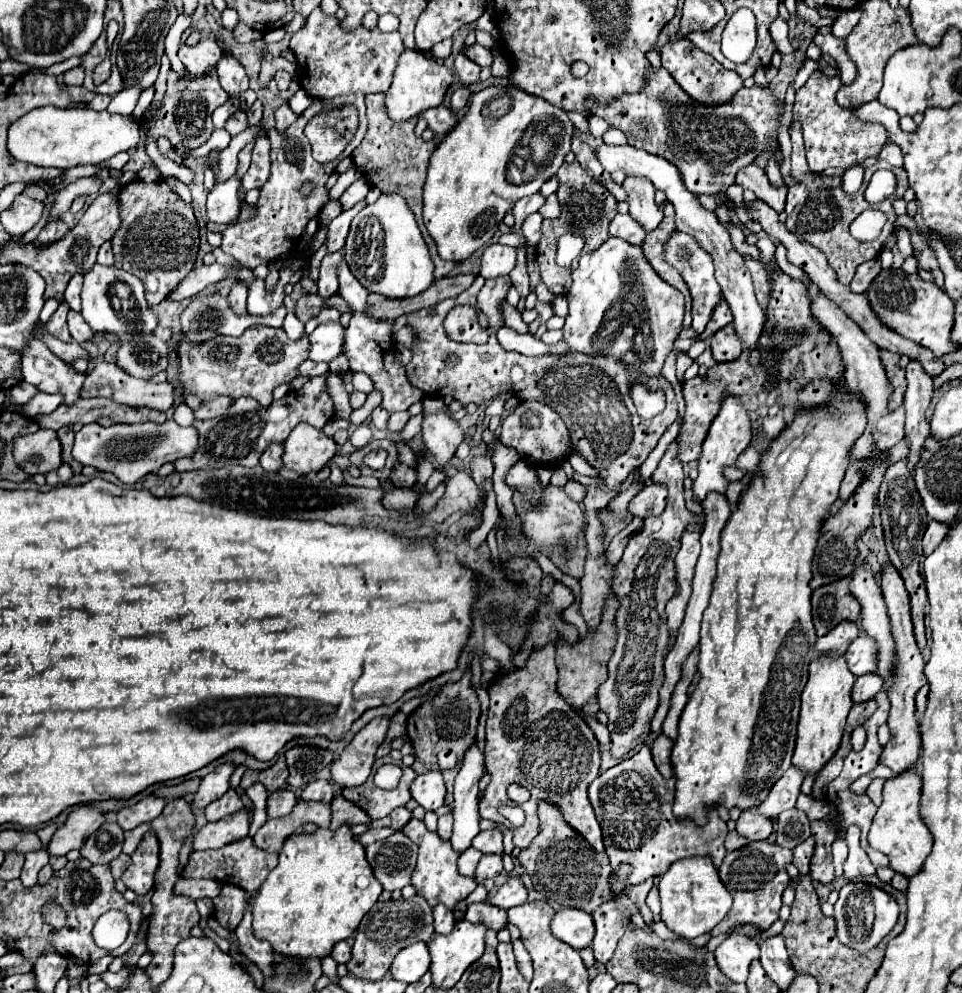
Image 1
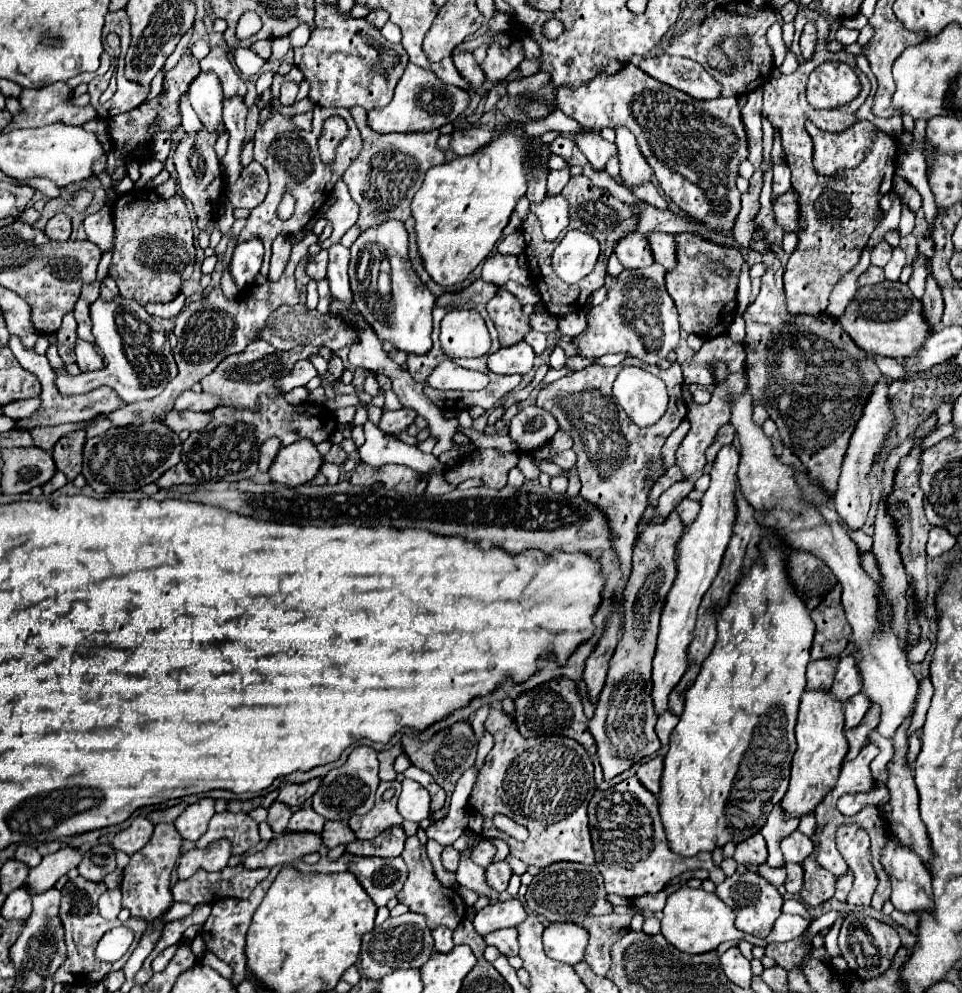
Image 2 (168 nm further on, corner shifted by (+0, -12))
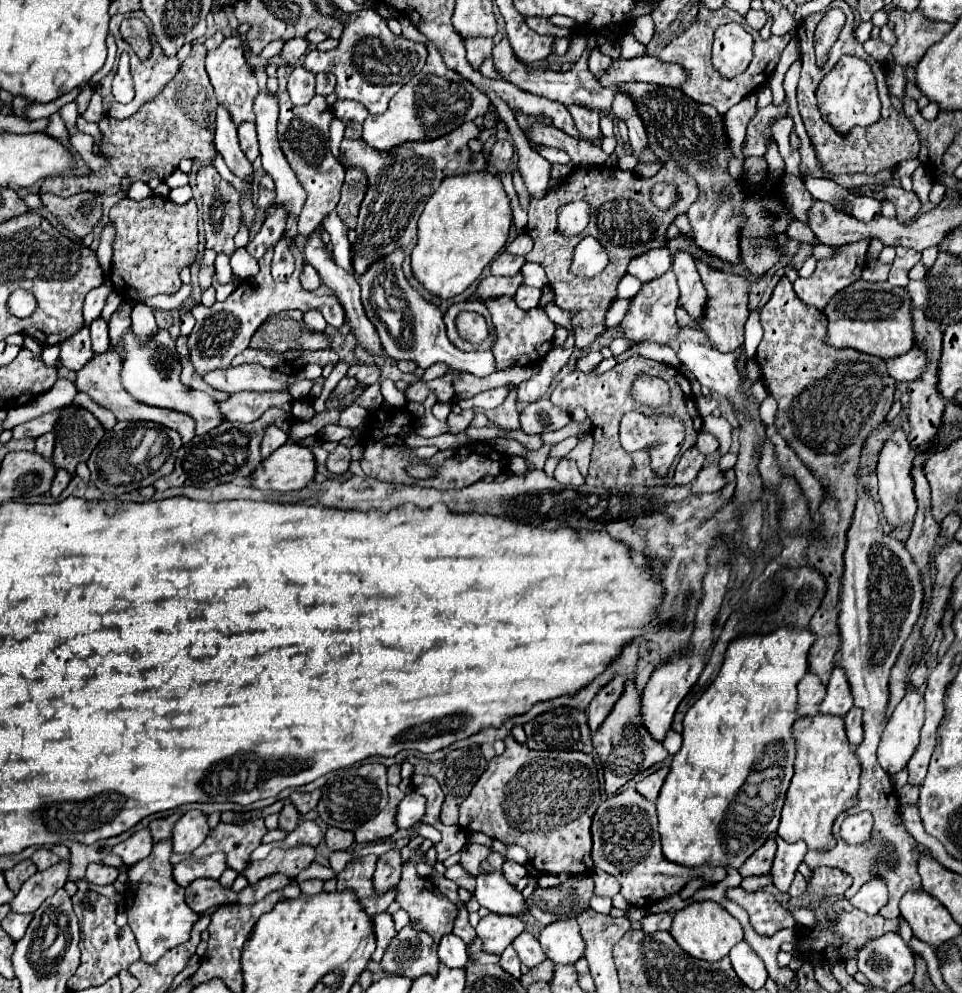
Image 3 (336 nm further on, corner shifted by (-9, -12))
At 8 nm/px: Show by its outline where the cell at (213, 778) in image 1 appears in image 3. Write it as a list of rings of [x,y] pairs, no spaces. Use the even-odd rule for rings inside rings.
[[[193,809],[193,811],[187,811],[177,823],[175,823],[175,829],[173,829],[173,851],[175,853],[193,853],[201,843],[203,839],[207,839],[209,835],[209,823],[207,823],[207,815],[199,809]]]

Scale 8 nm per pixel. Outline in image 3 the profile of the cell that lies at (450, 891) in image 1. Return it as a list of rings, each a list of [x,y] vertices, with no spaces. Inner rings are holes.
[[[413,849],[413,857],[403,865],[403,877],[397,885],[397,901],[401,903],[401,909],[405,909],[411,917],[411,925],[419,931],[427,931],[435,941],[439,941],[445,933],[449,933],[453,929],[453,921],[459,915],[459,909],[453,901],[449,901],[443,893],[439,893],[439,889],[429,883],[425,877],[417,875],[417,863],[423,857],[421,849]]]

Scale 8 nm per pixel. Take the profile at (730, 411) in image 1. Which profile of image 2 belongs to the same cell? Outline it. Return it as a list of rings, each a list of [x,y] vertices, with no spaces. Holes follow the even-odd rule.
[[[726,445],[720,449],[714,467],[712,467],[712,483],[710,489],[700,499],[702,507],[692,525],[686,527],[686,537],[680,545],[680,561],[678,561],[678,577],[670,589],[662,621],[658,633],[658,645],[652,661],[652,699],[656,715],[662,715],[668,709],[668,695],[682,679],[688,669],[688,647],[694,639],[694,627],[698,617],[698,607],[704,593],[710,589],[714,577],[718,575],[722,555],[730,541],[730,531],[734,523],[734,487],[736,487],[736,469],[738,469],[738,449]]]

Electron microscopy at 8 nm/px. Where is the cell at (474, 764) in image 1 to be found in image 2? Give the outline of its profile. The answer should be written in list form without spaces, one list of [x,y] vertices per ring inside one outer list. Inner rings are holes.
[[[468,851],[460,853],[460,865],[458,865],[456,877],[458,877],[458,883],[462,887],[474,891],[480,897],[488,897],[490,903],[498,901],[498,893],[494,889],[490,889],[490,885],[486,883],[484,869],[478,867],[478,865],[474,865],[474,863],[470,863],[470,853]]]

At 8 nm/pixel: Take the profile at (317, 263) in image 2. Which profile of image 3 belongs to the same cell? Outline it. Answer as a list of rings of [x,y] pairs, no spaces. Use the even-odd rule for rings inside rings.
[[[305,263],[305,267],[303,267],[303,273],[301,273],[301,285],[303,285],[303,289],[307,289],[307,291],[313,291],[313,289],[321,287],[319,273],[317,273],[309,263]]]

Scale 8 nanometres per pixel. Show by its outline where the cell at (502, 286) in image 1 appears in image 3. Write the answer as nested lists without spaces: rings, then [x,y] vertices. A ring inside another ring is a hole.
[[[507,295],[499,297],[499,299],[489,299],[489,301],[485,301],[485,305],[491,311],[493,325],[499,329],[499,337],[493,347],[493,355],[497,359],[497,369],[505,369],[511,365],[529,365],[533,361],[541,361],[547,355],[547,351],[551,349],[551,343],[553,343],[555,323],[549,321],[549,317],[545,315],[545,311],[541,307],[523,311],[517,307],[513,297],[507,297]]]

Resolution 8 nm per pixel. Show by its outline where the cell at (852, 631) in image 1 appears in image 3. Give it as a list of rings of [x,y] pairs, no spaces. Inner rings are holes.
[[[811,671],[799,681],[799,715],[815,715],[819,713],[819,703],[823,701],[823,695],[827,693],[827,687],[819,683],[817,675],[811,675]]]

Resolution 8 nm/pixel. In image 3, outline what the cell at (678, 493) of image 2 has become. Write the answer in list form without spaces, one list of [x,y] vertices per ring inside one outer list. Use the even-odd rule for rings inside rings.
[[[707,465],[701,469],[701,473],[695,477],[691,483],[691,493],[701,495],[701,493],[717,493],[725,485],[723,473],[719,471],[719,465]]]

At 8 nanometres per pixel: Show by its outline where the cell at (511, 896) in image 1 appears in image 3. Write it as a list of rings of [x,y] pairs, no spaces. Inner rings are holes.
[[[489,913],[475,927],[477,935],[483,939],[483,951],[487,953],[503,953],[505,947],[525,929],[525,921],[521,917],[511,915],[495,915]]]

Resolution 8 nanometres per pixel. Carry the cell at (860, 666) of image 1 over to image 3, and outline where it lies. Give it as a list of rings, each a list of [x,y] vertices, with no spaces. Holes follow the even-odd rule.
[[[835,667],[829,685],[827,685],[827,695],[821,703],[819,713],[829,713],[829,715],[845,715],[853,707],[851,699],[851,687],[847,687],[847,675],[843,667]]]

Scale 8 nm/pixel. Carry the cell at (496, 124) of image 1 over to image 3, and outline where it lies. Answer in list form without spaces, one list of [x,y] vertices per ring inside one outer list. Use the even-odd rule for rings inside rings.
[[[483,171],[443,179],[419,217],[419,239],[411,253],[415,277],[425,285],[425,289],[441,299],[463,293],[481,277],[485,265],[505,247],[511,221],[511,199],[497,173]]]

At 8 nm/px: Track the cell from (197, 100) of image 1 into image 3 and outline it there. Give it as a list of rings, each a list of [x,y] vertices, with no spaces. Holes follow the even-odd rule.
[[[203,165],[197,171],[197,189],[201,191],[203,199],[203,229],[205,229],[205,239],[207,247],[215,251],[225,251],[227,255],[233,253],[235,243],[233,237],[239,231],[239,219],[241,219],[241,209],[239,209],[239,193],[237,189],[225,181],[213,165]]]

